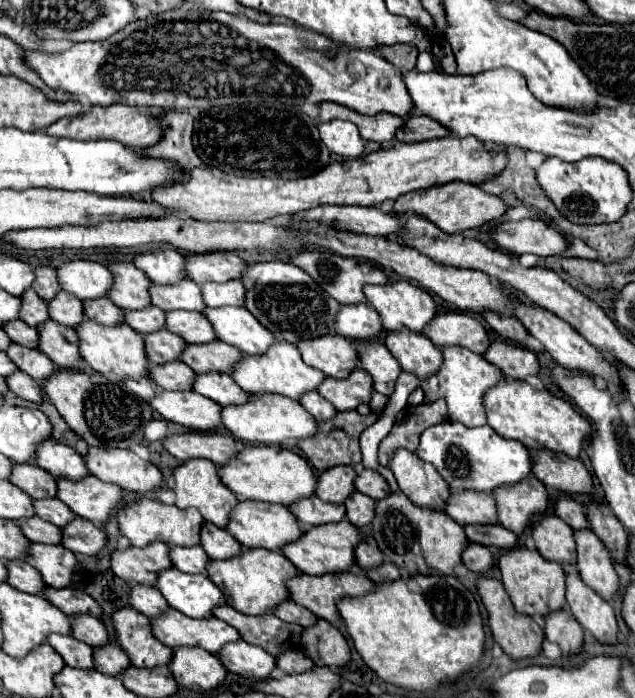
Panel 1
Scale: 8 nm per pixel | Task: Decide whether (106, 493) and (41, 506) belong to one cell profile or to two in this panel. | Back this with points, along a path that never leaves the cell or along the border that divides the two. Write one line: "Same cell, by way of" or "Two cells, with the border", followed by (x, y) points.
Two cells, with the border (57, 497), (62, 502), (64, 502), (66, 506), (69, 506), (77, 514), (77, 517)

